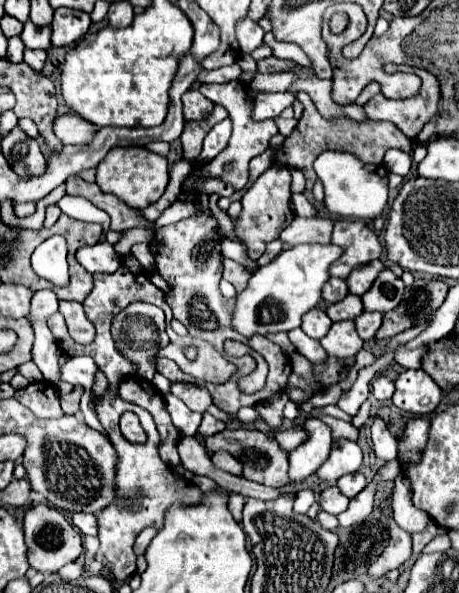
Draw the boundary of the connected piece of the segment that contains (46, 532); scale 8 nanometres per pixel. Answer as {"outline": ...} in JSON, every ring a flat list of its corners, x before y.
{"outline":[[48,505,28,507,24,515,24,539,28,547,30,567,34,567,40,573,56,573,66,563,76,561,82,551,80,531,76,531,76,527,72,527,72,523,58,509]]}

